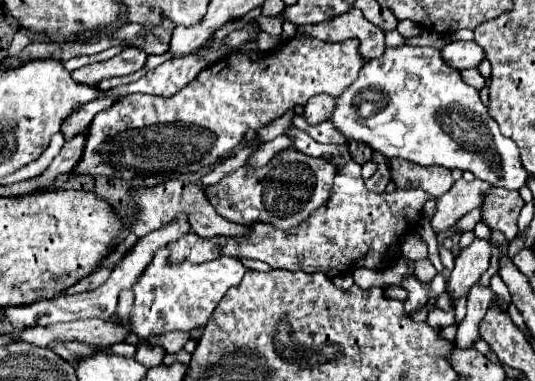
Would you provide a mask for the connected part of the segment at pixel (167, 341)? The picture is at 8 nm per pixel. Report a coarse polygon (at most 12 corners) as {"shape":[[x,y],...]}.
{"shape":[[175,331],[151,335],[147,343],[161,345],[167,353],[183,349],[189,333]]}

